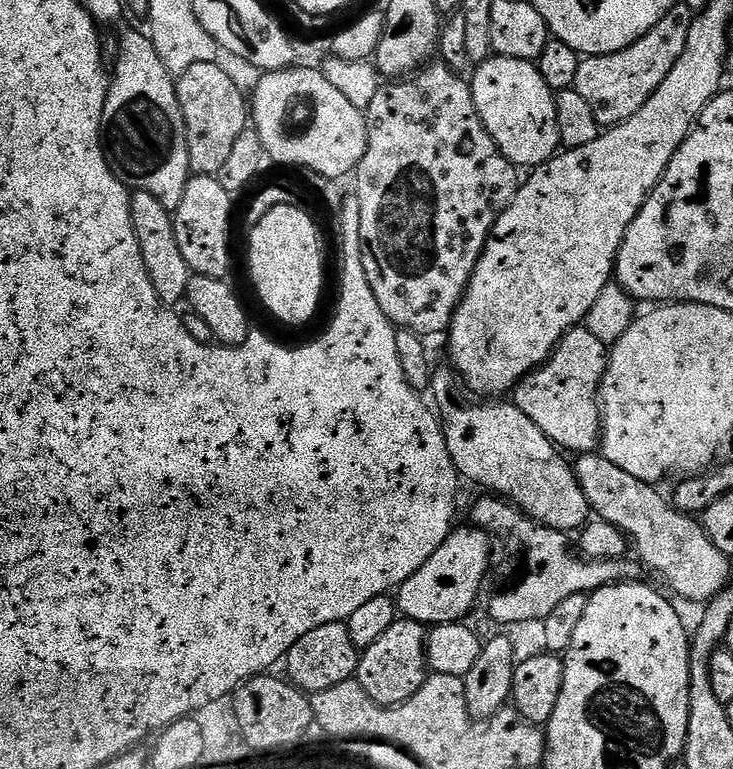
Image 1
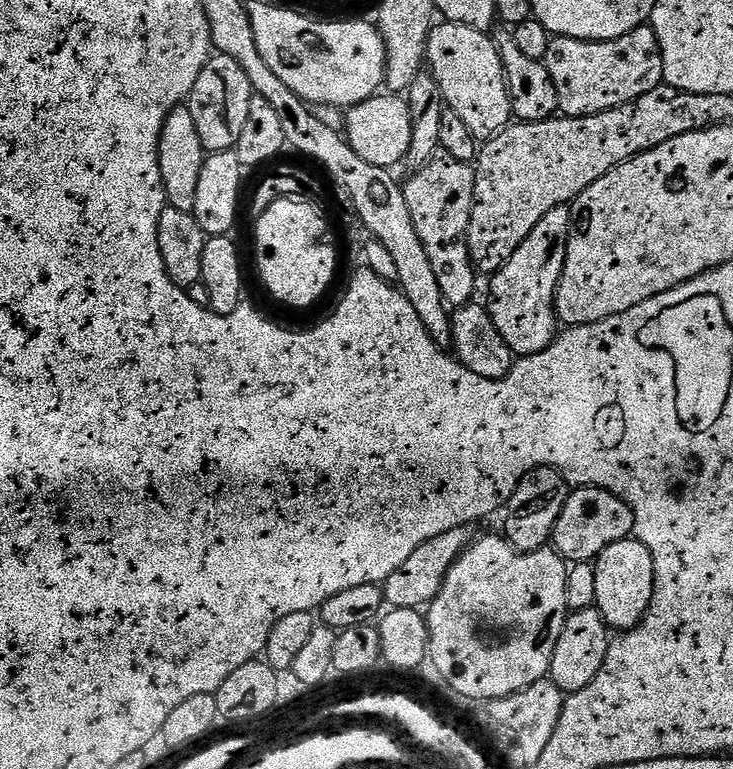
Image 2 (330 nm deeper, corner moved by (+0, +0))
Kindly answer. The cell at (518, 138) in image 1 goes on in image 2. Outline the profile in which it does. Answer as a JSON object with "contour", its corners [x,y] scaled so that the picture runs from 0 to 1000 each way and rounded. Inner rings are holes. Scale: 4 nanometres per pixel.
{"contour":[[[596,30],[584,47],[581,88],[603,117],[603,127],[610,144],[625,148],[625,153],[630,153],[630,159],[636,159],[641,174],[647,174],[651,183],[664,185],[673,177],[678,177],[685,168],[693,165],[700,155],[693,108],[688,100],[682,64],[677,61],[675,51],[666,42],[653,42],[641,34],[629,31]]]}

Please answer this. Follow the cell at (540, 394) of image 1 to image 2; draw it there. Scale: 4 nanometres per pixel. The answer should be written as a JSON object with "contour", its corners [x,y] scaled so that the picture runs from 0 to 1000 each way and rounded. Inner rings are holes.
{"contour":[[[774,265],[756,268],[756,273],[744,278],[734,294],[723,299],[718,315],[696,330],[696,341],[670,355],[663,399],[668,414],[674,414],[674,424],[679,424],[679,434],[690,440],[690,450],[696,450],[700,464],[734,460],[749,453],[761,436],[759,373],[772,341],[779,298],[779,269]]]}

